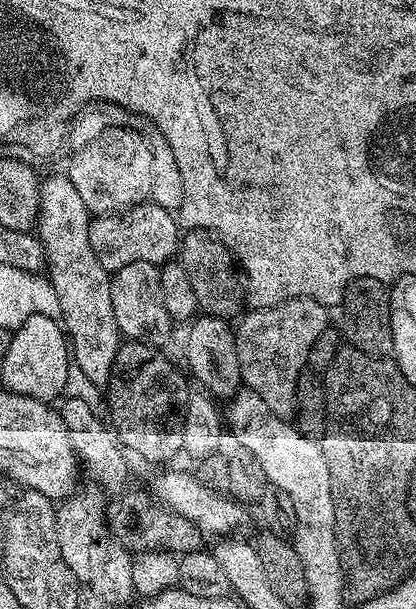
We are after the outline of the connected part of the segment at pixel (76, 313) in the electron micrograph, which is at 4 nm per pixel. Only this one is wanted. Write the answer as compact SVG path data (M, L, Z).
M65 173L44 178L39 185L37 238L47 258L46 272L57 293L61 326L69 340L69 354L77 371L93 386L106 388L121 346L117 317L113 317L111 275L89 243L92 214Z

